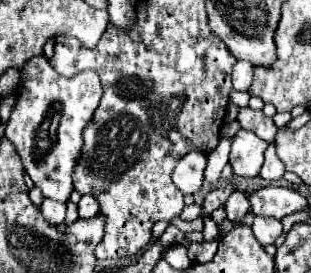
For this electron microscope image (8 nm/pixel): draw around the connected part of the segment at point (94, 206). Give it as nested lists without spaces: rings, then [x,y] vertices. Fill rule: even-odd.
[[[83,195],[77,205],[79,205],[79,217],[87,219],[87,217],[95,217],[99,213],[99,203],[95,201],[95,197]]]

